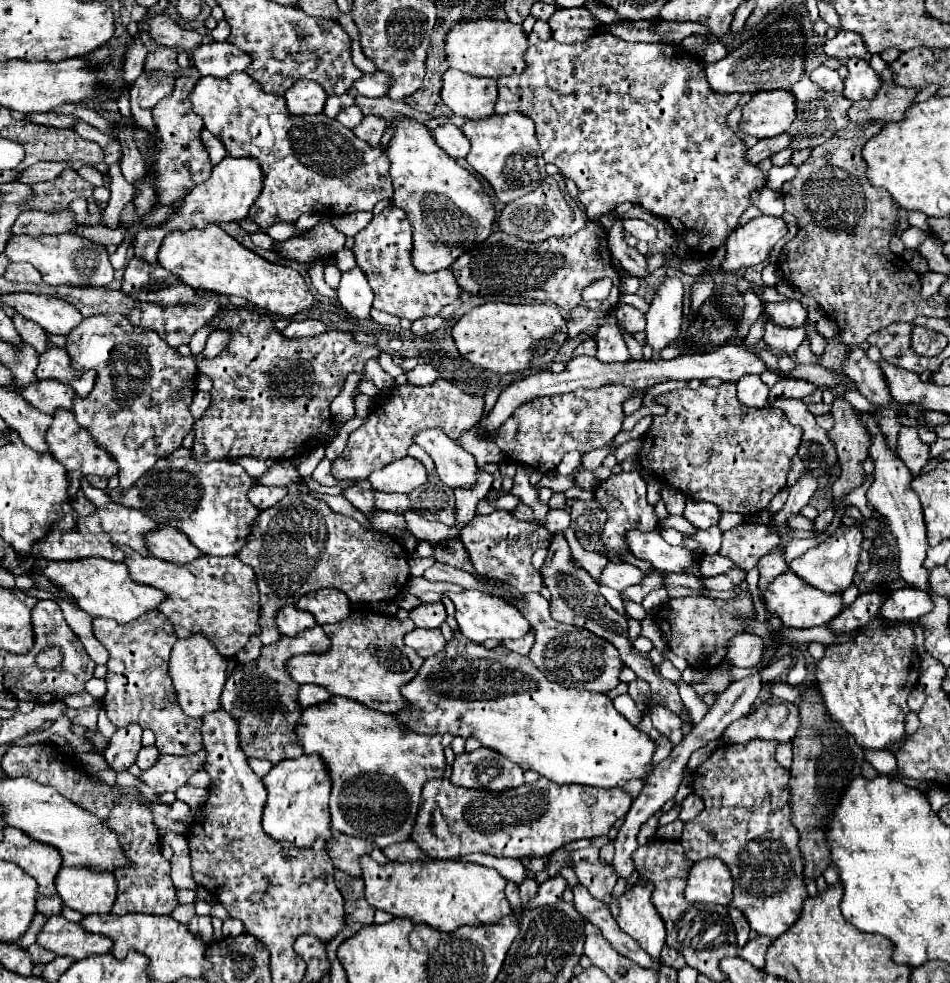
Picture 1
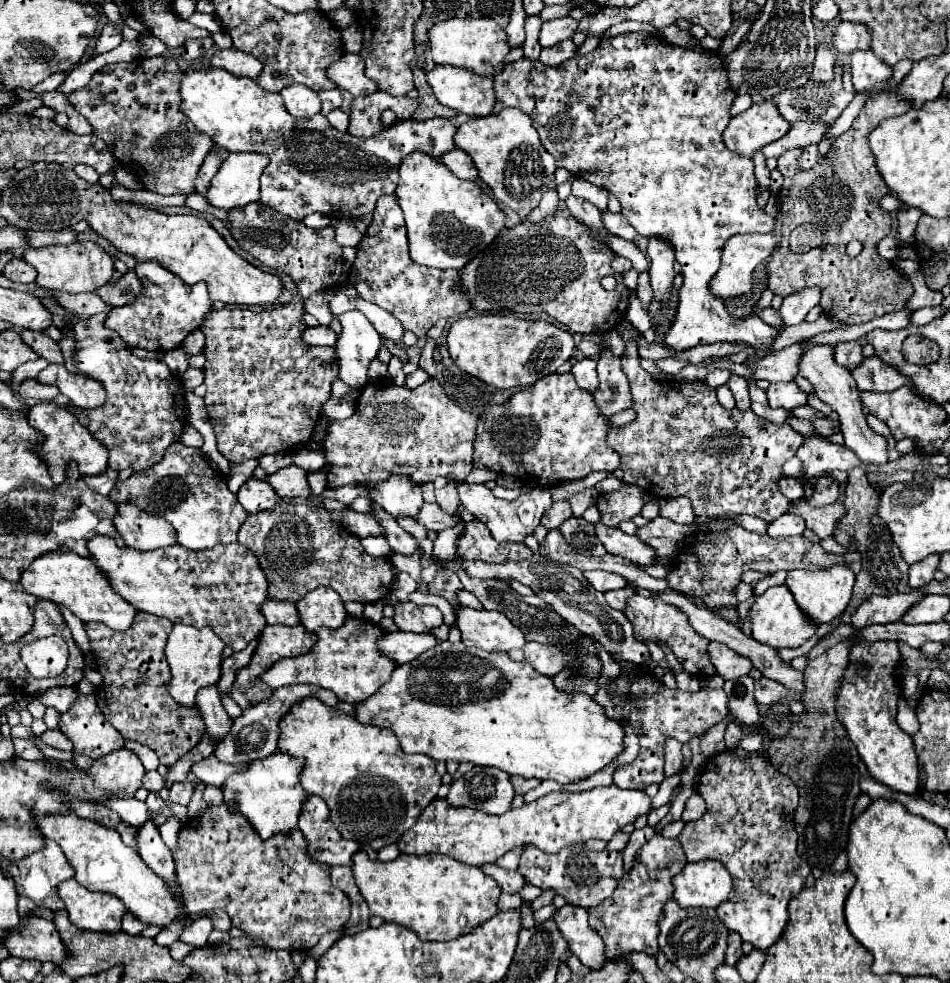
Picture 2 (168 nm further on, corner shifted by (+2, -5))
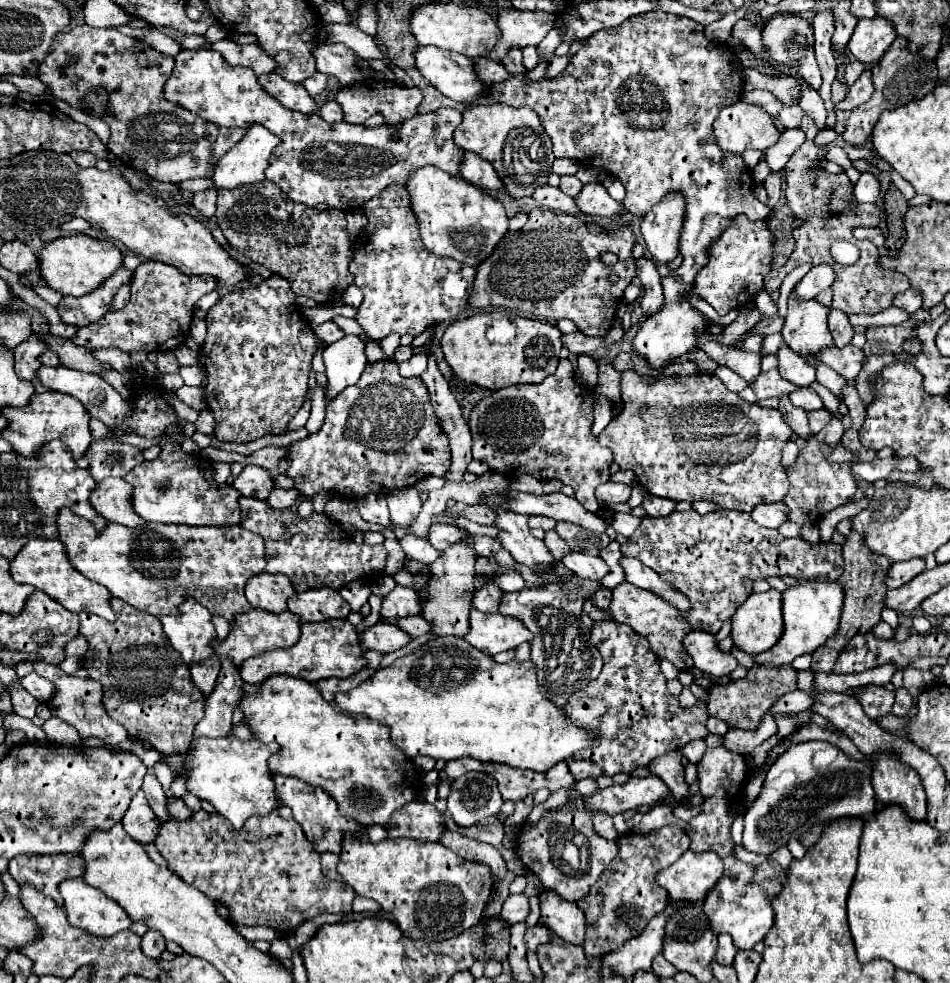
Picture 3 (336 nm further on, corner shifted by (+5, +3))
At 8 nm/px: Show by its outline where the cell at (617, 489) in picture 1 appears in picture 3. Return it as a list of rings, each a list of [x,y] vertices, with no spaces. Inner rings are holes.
[[[606,482],[600,484],[600,488],[596,488],[596,500],[602,506],[610,506],[616,502],[626,502],[630,498],[630,486],[628,484],[620,484],[620,482]]]

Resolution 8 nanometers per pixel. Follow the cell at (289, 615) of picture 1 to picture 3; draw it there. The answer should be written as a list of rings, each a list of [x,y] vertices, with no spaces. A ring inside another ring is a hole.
[[[260,572],[260,576],[252,576],[252,580],[248,580],[244,594],[254,608],[280,614],[286,610],[286,600],[294,594],[294,588],[284,574]]]

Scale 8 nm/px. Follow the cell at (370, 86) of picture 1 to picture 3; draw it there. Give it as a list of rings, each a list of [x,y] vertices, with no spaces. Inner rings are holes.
[[[318,44],[312,56],[316,56],[316,70],[336,76],[342,86],[366,78],[366,74],[356,68],[356,54],[344,44]]]

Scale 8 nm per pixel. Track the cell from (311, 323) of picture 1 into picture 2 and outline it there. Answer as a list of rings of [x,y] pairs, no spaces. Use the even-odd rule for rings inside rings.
[[[315,326],[315,328],[307,328],[303,332],[303,340],[313,346],[335,346],[337,334],[333,330],[329,330],[327,326]]]

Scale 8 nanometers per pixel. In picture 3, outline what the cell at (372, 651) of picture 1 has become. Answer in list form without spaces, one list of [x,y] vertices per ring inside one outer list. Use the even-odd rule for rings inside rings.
[[[328,620],[322,624],[302,624],[302,636],[292,648],[278,648],[276,652],[264,652],[264,656],[252,656],[240,666],[244,682],[260,684],[272,674],[288,674],[306,682],[318,682],[326,678],[348,678],[364,668],[362,646],[356,628],[348,620]]]

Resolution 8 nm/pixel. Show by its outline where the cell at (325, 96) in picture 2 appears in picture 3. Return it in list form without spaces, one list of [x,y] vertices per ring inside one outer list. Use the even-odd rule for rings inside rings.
[[[316,72],[316,76],[310,76],[308,80],[304,80],[304,88],[308,90],[308,94],[310,96],[320,96],[322,92],[324,92],[324,88],[326,88],[326,78],[328,76],[324,76],[324,74],[320,74],[320,72]]]

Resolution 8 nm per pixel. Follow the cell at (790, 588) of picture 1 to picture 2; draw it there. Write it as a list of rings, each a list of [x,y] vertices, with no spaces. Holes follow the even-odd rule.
[[[787,586],[767,588],[751,606],[751,622],[753,622],[751,636],[773,648],[801,646],[805,640],[809,640],[817,632],[817,626],[811,624],[803,616],[803,612],[799,612],[799,604],[795,604],[795,598],[791,596],[791,590],[787,590]]]

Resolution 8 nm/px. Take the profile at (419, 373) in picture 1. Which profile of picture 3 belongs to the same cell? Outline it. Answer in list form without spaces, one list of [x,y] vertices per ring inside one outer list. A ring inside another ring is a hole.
[[[414,354],[410,360],[400,362],[400,374],[404,378],[420,376],[426,370],[426,364],[428,364],[428,356],[426,354]]]

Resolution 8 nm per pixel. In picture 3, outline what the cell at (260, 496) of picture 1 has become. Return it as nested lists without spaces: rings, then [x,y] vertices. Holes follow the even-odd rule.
[[[244,466],[244,470],[232,480],[232,486],[242,494],[258,500],[266,500],[274,488],[272,476],[266,468],[260,466]]]

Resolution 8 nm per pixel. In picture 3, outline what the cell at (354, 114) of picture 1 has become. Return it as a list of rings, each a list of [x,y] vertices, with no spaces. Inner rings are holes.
[[[328,102],[324,104],[318,114],[326,120],[326,122],[342,122],[342,108],[336,102]]]

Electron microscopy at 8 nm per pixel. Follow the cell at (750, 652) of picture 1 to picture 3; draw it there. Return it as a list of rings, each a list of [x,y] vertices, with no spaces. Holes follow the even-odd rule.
[[[688,632],[688,636],[684,636],[684,648],[692,656],[694,666],[712,676],[728,676],[738,666],[730,652],[718,648],[718,642],[710,632]]]

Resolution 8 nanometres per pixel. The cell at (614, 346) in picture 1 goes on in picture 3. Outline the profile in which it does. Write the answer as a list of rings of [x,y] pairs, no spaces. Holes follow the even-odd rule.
[[[600,394],[596,396],[598,396],[598,402],[594,406],[594,426],[592,426],[594,436],[598,436],[612,420],[612,404],[608,404],[608,400],[604,400]]]

